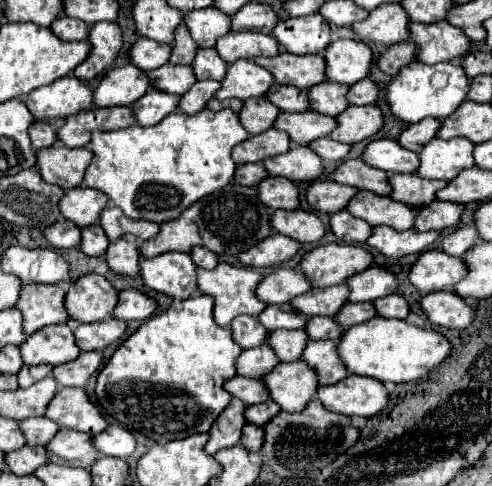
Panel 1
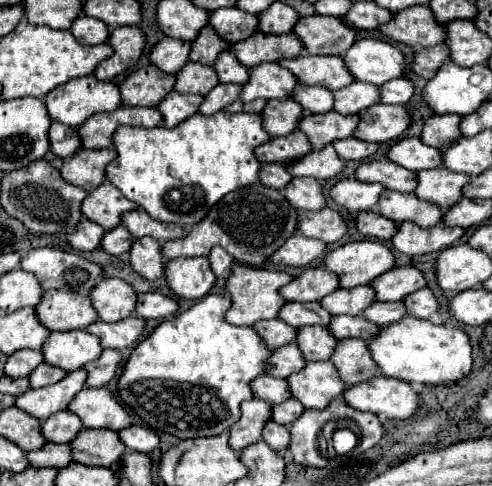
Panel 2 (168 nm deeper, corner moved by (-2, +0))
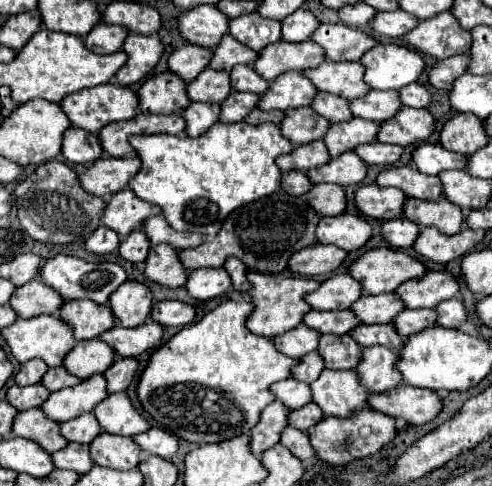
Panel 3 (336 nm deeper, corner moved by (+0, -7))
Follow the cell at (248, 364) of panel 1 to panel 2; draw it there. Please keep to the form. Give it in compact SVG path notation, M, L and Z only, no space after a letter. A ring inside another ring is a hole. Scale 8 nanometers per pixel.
M288 344L272 352L270 360L266 362L266 372L276 378L288 378L292 372L300 372L304 364L304 354L300 352L298 344Z

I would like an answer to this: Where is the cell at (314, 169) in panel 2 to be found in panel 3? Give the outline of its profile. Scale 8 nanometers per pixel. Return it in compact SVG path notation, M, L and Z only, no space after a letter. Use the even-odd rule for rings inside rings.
M346 151L330 159L326 165L306 171L306 177L312 183L336 183L342 187L360 183L364 175L366 175L366 165L358 157L354 157L352 151Z

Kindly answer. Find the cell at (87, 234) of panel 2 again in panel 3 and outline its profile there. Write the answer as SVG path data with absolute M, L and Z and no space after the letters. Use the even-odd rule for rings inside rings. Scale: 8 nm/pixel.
M100 225L100 227L86 239L84 249L86 249L88 253L94 253L94 255L108 255L108 253L112 253L112 251L118 249L118 243L120 243L120 237L118 237L114 231L110 231L108 227Z

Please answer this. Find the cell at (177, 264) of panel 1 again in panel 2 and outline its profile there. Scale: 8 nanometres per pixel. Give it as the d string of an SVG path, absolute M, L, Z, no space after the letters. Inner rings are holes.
M174 258L166 262L166 282L180 296L190 300L204 298L216 284L208 258Z

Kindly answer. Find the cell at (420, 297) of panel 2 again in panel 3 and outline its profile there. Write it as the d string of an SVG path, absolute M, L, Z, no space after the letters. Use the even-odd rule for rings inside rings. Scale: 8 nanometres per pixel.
M458 297L454 299L446 299L446 301L440 301L436 307L436 323L442 325L442 327L458 327L464 319L466 319L466 311L464 311L464 305Z

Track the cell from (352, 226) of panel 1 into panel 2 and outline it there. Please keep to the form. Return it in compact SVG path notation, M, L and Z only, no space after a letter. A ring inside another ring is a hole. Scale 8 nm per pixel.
M360 212L356 216L356 222L358 222L358 230L364 236L376 238L376 240L390 240L396 234L396 228L400 226L398 222L388 220L378 212Z

